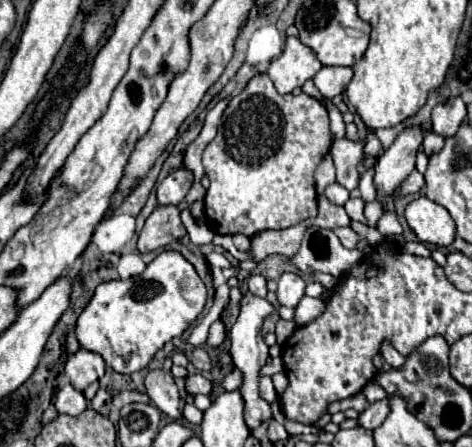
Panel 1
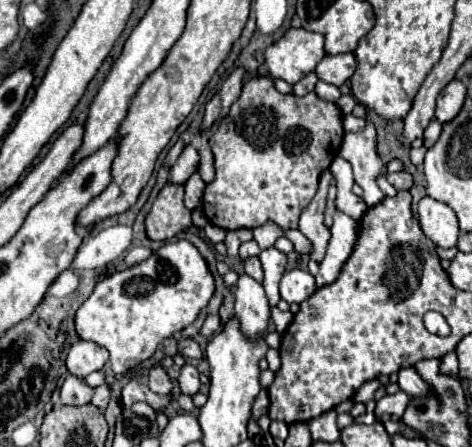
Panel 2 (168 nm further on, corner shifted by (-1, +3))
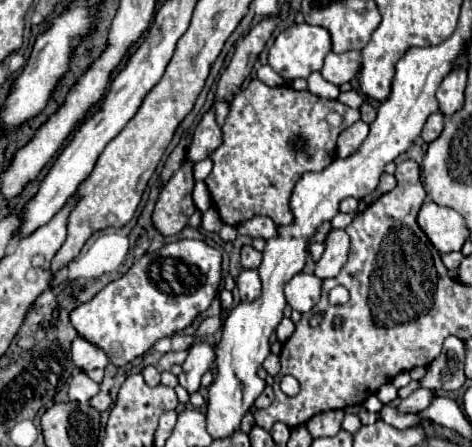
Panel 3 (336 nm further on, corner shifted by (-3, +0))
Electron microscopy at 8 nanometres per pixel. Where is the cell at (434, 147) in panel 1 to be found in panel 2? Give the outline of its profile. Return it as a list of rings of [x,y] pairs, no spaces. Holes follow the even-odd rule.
[[[431,119],[431,123],[429,123],[427,129],[425,129],[425,135],[423,135],[423,139],[425,139],[425,147],[427,147],[427,149],[433,147],[433,145],[437,143],[439,135],[441,135],[441,123],[435,121],[435,119]]]

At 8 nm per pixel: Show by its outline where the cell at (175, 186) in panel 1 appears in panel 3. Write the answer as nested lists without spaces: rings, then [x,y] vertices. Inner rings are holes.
[[[209,110],[203,114],[199,126],[195,128],[193,142],[191,142],[191,148],[187,152],[187,158],[191,162],[205,160],[221,144],[221,140],[223,140],[223,134],[221,134],[219,124],[215,122],[215,112]]]

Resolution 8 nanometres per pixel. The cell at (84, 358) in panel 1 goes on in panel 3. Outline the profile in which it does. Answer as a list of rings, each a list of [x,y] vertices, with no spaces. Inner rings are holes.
[[[77,336],[73,340],[71,358],[73,358],[73,364],[79,366],[85,372],[87,370],[93,370],[93,368],[105,368],[109,364],[107,354],[99,346],[87,342],[83,336]]]

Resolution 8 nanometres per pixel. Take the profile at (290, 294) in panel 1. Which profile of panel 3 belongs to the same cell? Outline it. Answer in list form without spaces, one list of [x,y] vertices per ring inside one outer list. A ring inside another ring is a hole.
[[[299,272],[285,286],[287,304],[297,312],[309,312],[319,302],[319,296],[321,296],[321,278],[317,278],[315,274]]]

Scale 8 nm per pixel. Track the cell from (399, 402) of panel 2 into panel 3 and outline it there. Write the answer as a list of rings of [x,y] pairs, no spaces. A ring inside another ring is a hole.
[[[419,388],[415,390],[411,396],[407,396],[405,400],[401,400],[401,404],[397,406],[399,412],[407,414],[407,412],[413,412],[413,414],[419,414],[421,410],[425,410],[435,398],[435,392],[433,390],[427,390],[427,388]]]

